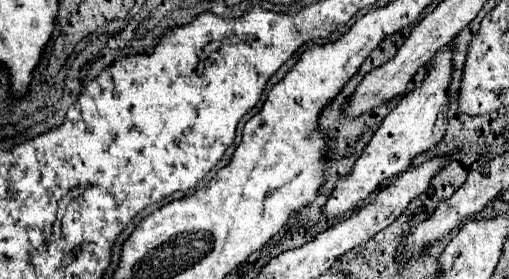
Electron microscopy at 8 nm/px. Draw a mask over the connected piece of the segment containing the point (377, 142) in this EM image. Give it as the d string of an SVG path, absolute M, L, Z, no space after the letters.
M452 44L440 48L436 56L430 60L430 68L424 82L416 90L404 94L398 106L384 118L370 144L364 148L364 154L356 160L352 174L344 176L330 194L324 206L326 218L342 218L346 214L352 214L354 208L362 200L370 198L386 178L404 172L418 154L436 146L444 138L444 132L448 128L448 88L452 82L452 52Z

